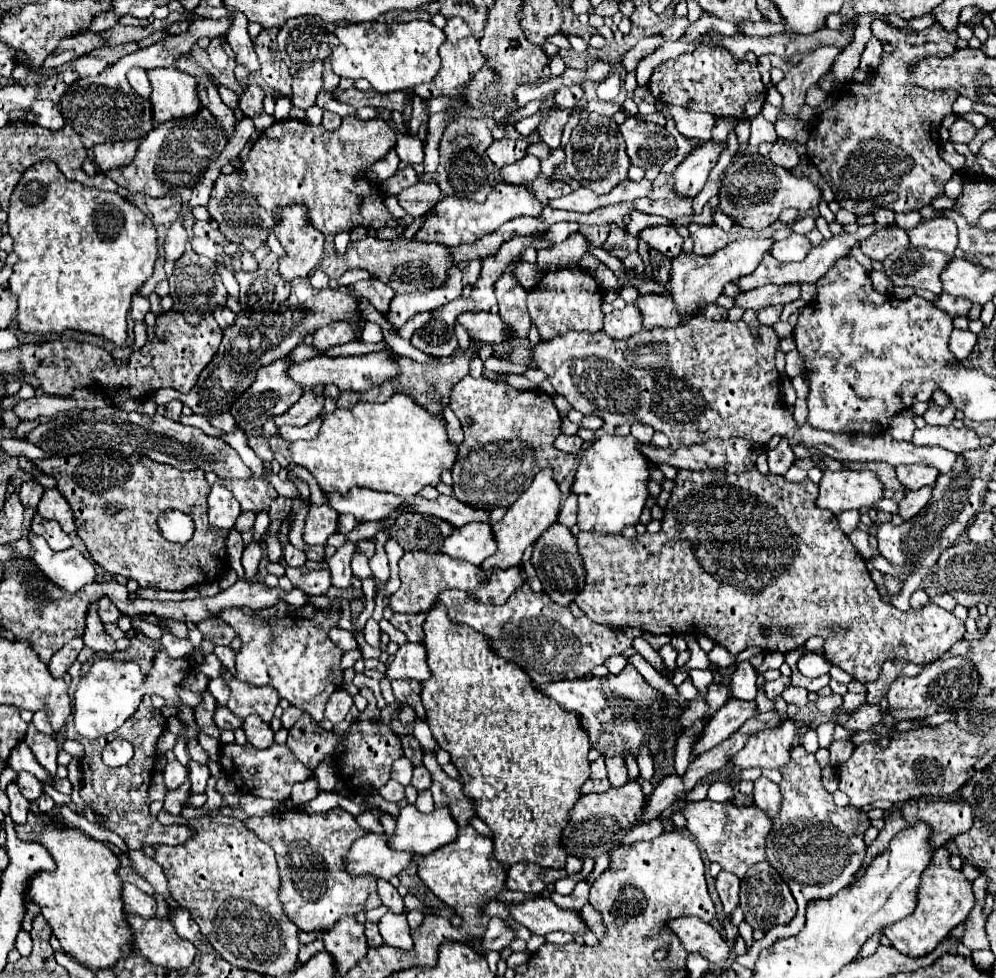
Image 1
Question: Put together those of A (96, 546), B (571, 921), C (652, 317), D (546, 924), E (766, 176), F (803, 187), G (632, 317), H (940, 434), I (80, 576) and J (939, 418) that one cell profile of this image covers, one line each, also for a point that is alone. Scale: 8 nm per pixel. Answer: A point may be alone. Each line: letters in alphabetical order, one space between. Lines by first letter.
A
B D
C
E F
G
H
I
J

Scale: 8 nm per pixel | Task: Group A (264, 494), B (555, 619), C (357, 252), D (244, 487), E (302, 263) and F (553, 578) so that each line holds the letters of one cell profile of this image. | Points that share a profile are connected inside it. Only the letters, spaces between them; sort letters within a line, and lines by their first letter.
A D
B
C
E
F

